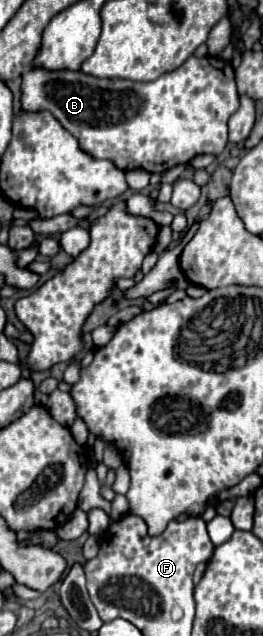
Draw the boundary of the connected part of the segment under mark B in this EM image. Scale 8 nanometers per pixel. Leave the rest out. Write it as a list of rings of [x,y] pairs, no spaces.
[[[189,57],[179,69],[163,73],[149,83],[125,79],[99,79],[81,71],[49,71],[33,67],[23,73],[21,109],[29,113],[49,111],[79,141],[79,149],[93,159],[109,159],[121,171],[143,169],[149,173],[165,173],[167,169],[187,163],[195,155],[221,155],[227,147],[227,121],[239,109],[239,95],[231,61],[221,57]]]

